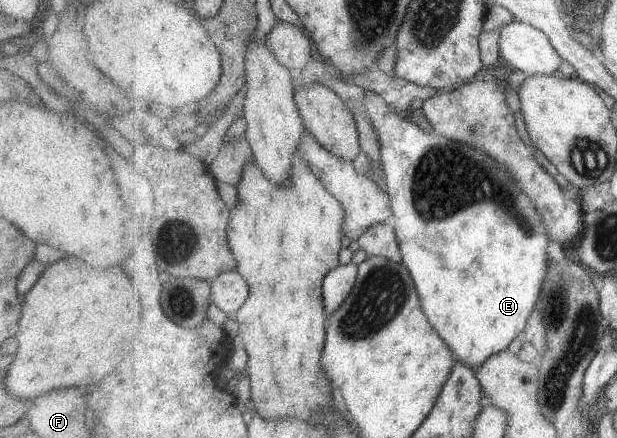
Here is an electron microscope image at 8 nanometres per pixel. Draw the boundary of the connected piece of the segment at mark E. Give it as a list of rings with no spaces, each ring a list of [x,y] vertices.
[[[371,89],[365,90],[361,105],[371,117],[372,124],[380,137],[382,168],[384,169],[385,179],[382,185],[390,195],[391,207],[394,213],[392,222],[395,225],[404,264],[409,268],[422,300],[423,311],[431,319],[431,323],[434,324],[434,328],[442,336],[442,339],[446,340],[447,345],[454,351],[456,360],[462,360],[472,368],[482,366],[491,355],[507,349],[515,337],[523,336],[527,319],[529,319],[531,311],[540,302],[549,271],[548,267],[550,266],[550,260],[547,257],[547,245],[552,240],[549,237],[543,218],[540,216],[534,201],[522,190],[522,187],[485,151],[479,151],[479,149],[475,149],[469,144],[446,138],[444,135],[436,134],[435,131],[426,133],[417,123],[407,121],[403,113],[391,108],[382,95]]]

